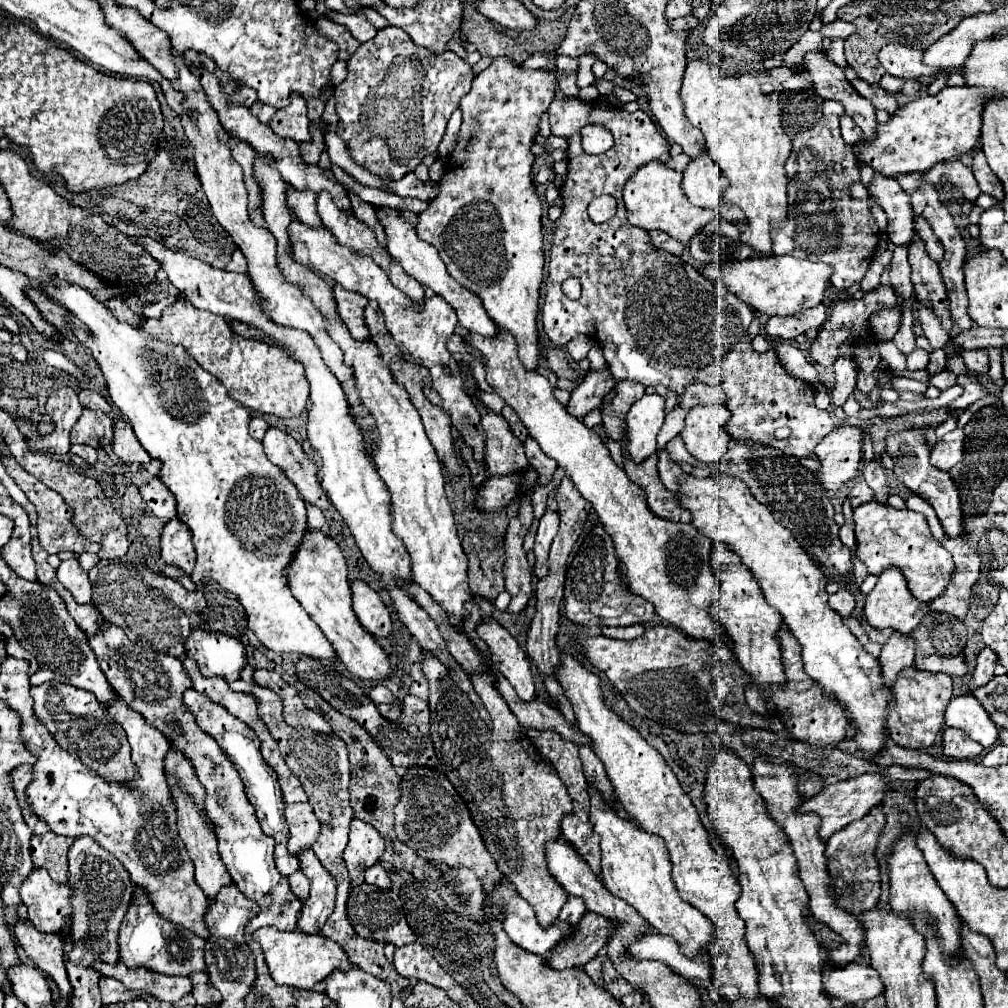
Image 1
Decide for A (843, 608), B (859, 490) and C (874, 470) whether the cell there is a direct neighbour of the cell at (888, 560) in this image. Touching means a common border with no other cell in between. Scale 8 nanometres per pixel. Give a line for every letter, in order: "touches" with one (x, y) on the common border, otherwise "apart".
A: apart
B: touches (862, 504)
C: touches (878, 502)

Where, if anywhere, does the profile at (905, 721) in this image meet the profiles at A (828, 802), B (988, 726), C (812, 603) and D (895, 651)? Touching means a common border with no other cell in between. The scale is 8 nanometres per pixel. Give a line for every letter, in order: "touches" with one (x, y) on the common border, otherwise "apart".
A: apart
B: touches (944, 712)
C: touches (888, 712)
D: touches (899, 674)

